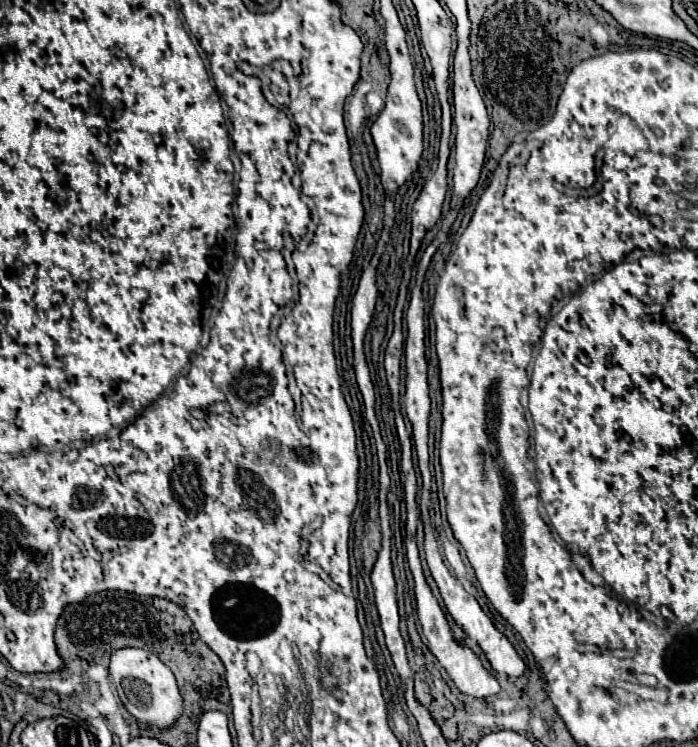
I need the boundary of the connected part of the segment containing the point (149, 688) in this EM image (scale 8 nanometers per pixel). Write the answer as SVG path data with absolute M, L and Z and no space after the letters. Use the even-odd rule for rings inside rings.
M137 647L117 649L111 653L109 675L117 689L119 699L123 701L127 711L135 719L139 719L139 723L171 727L175 719L181 715L181 695L175 683L175 675L165 663L161 663L161 659L155 653Z

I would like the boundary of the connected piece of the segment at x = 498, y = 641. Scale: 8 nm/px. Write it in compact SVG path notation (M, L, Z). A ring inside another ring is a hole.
M421 517L423 519L424 527L424 550L425 550L425 559L427 559L427 565L429 565L429 571L441 591L441 597L445 601L445 607L447 607L447 613L451 613L451 617L457 621L457 625L463 627L463 631L475 639L479 643L479 647L483 649L483 653L487 655L491 667L497 671L497 673L505 673L509 677L521 677L525 673L525 661L519 657L519 653L515 651L515 647L511 645L511 641L495 629L495 625L491 623L491 619L487 617L487 613L481 609L481 605L477 603L477 599L473 595L469 595L463 585L455 579L455 575L451 575L451 571L445 567L443 559L441 559L441 553L439 553L439 547L433 535L433 525L431 525L431 517Z

